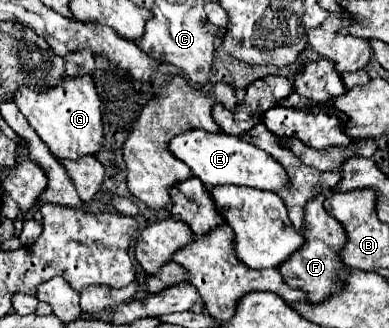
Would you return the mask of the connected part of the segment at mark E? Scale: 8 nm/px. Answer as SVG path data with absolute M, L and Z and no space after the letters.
M190 129L188 133L176 135L168 143L168 149L174 157L184 161L192 169L192 175L198 177L204 185L246 185L246 187L268 189L268 191L276 191L276 189L282 189L282 187L288 185L288 175L282 169L282 165L280 163L276 165L276 161L272 157L268 157L268 153L256 149L252 143L244 141L242 137L234 137L234 135L228 135L228 133L208 133L208 131L202 131L202 129Z

